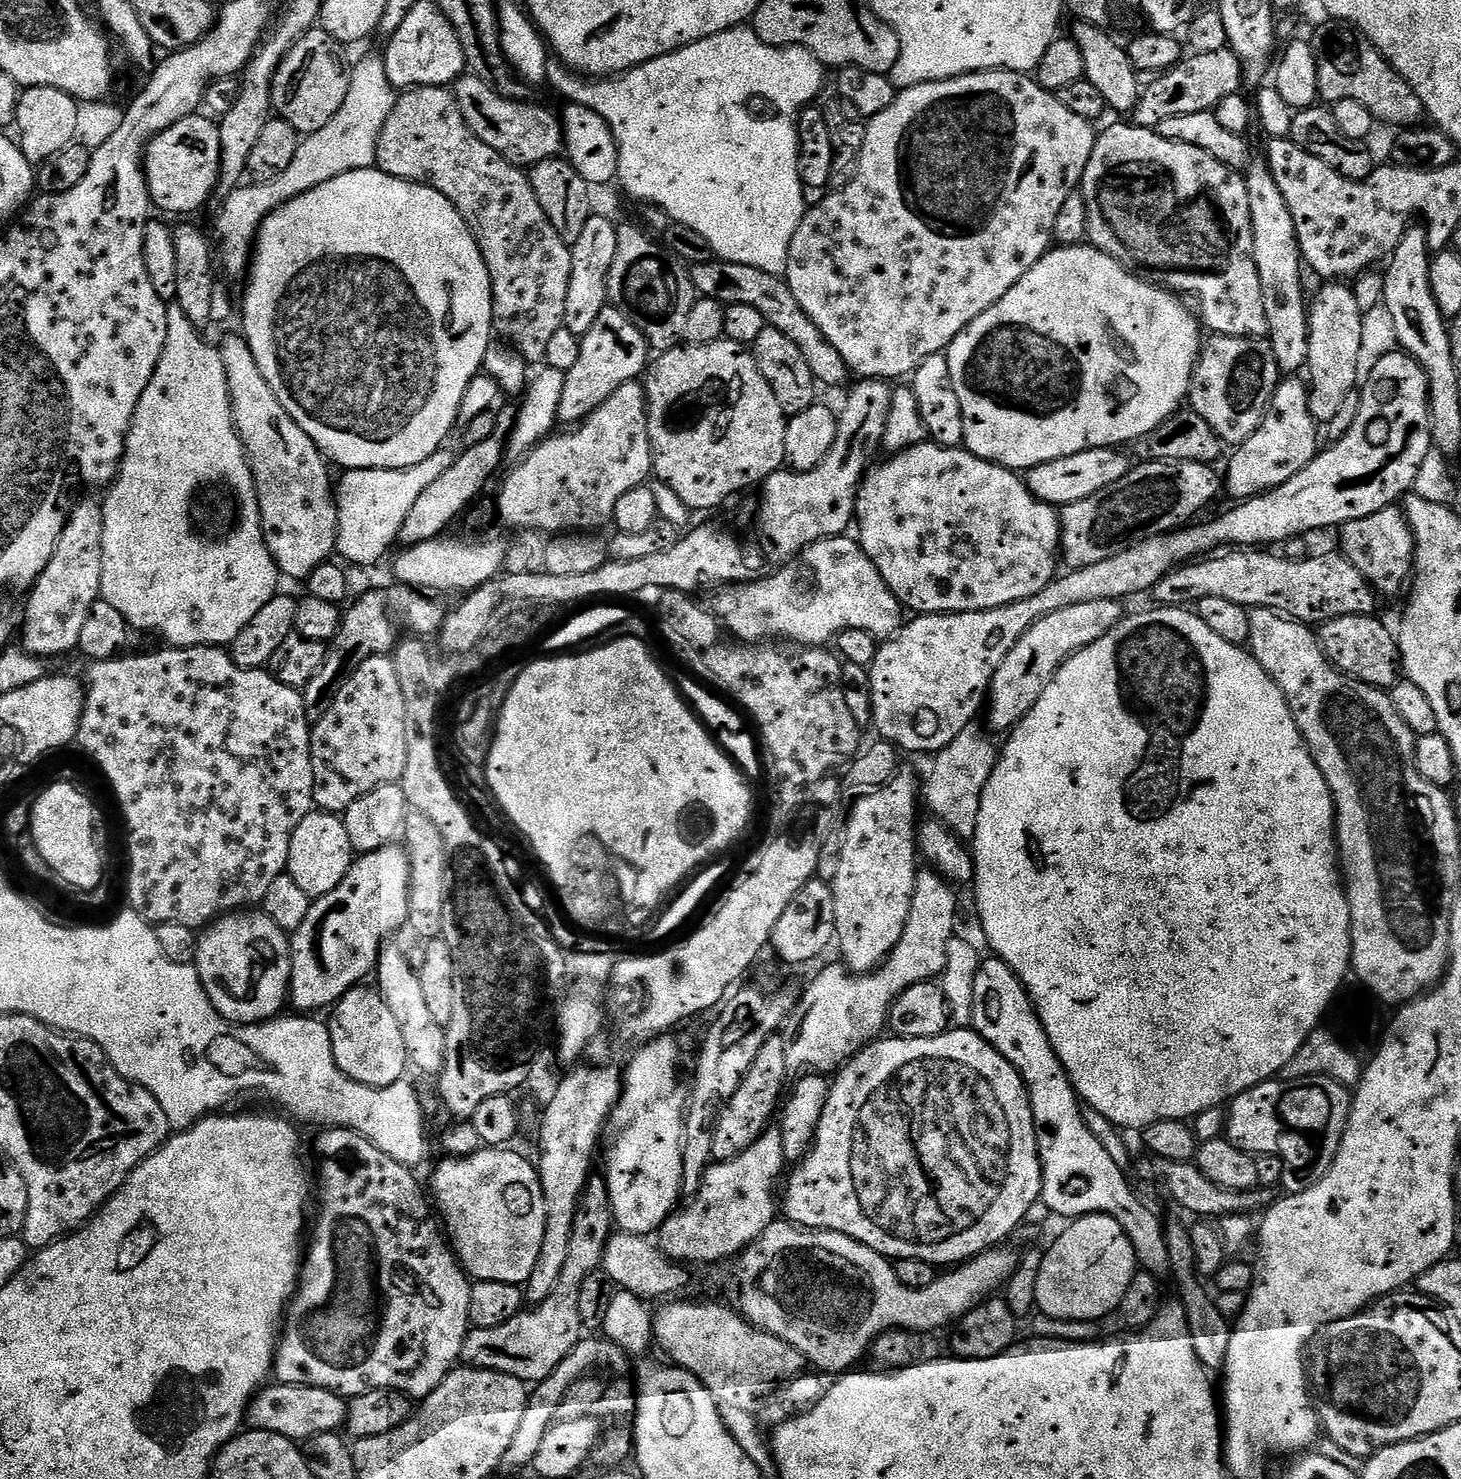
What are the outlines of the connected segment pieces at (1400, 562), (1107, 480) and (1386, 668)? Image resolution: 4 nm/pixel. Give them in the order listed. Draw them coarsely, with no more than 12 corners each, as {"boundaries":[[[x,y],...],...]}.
{"boundaries":[[[1399,507],[1351,520],[1339,551],[1381,597],[1414,572],[1416,543]],[[1115,447],[1027,469],[1043,504],[1082,502],[1128,473]],[[1376,616],[1319,625],[1320,649],[1345,676],[1391,689],[1397,637]]]}

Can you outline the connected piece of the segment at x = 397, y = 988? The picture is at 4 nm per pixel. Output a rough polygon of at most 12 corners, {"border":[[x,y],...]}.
{"border":[[385,947],[378,991],[390,1006],[413,1069],[444,1065],[444,1028],[430,1015],[414,964]]}

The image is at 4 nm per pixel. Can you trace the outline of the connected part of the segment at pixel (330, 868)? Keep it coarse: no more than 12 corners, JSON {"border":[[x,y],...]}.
{"border":[[313,810],[290,838],[287,875],[330,894],[354,853],[339,815]]}

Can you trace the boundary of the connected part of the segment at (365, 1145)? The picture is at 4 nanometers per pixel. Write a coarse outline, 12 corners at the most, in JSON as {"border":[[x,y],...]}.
{"border":[[321,1131],[281,1384],[429,1396],[472,1284],[413,1169]]}

